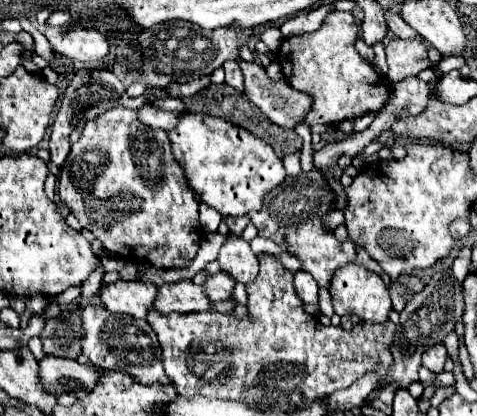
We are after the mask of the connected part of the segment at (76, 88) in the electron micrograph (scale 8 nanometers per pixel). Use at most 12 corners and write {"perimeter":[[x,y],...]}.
{"perimeter":[[78,71],[52,125],[50,161],[62,167],[70,133],[100,113],[148,103],[112,71]]}

